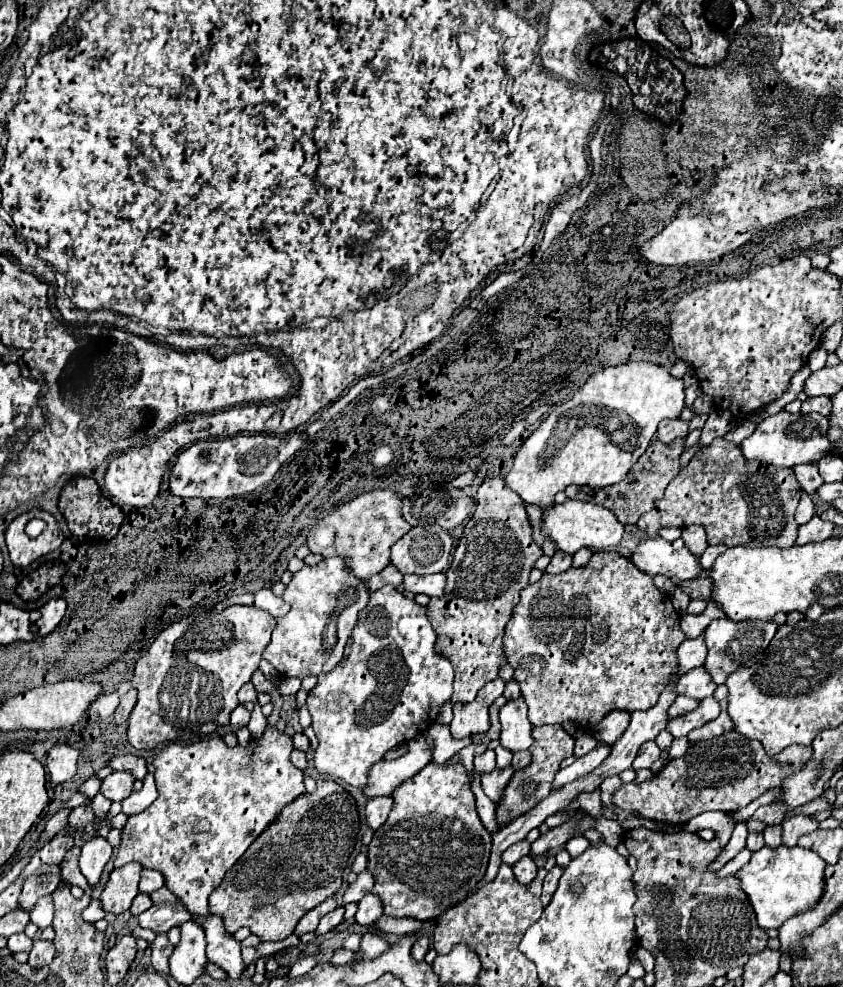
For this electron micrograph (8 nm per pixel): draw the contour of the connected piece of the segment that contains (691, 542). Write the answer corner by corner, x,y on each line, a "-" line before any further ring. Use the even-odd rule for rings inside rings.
685,526
681,538
685,540
685,548
687,548
689,552
693,552
695,556
699,556
699,554
707,548
705,530
703,530
701,526

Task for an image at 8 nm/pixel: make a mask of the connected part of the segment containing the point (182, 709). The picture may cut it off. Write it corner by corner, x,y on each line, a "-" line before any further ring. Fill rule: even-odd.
229,606
221,612
191,614
165,628
135,664
131,684
137,690
137,704
129,716
129,744
137,750
153,750
165,742
201,740
213,734
215,726
229,724
229,714
239,704
237,690
245,680
251,680
253,672
259,668
273,628
275,618
255,606

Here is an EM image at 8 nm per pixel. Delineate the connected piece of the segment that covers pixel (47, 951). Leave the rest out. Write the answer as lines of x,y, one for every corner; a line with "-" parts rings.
35,940
33,942
33,948
29,952
29,964
31,966
47,966
55,956
55,946
53,942
47,942
47,940

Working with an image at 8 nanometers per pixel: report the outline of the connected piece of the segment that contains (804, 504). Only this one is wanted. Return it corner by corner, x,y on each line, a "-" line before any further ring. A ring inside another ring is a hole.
803,492
801,502
799,502
799,506
797,506
797,512
795,512
795,520
797,520
799,524
807,524
807,522
809,522
813,516
815,516
813,502
811,502
809,494
807,494
807,492

